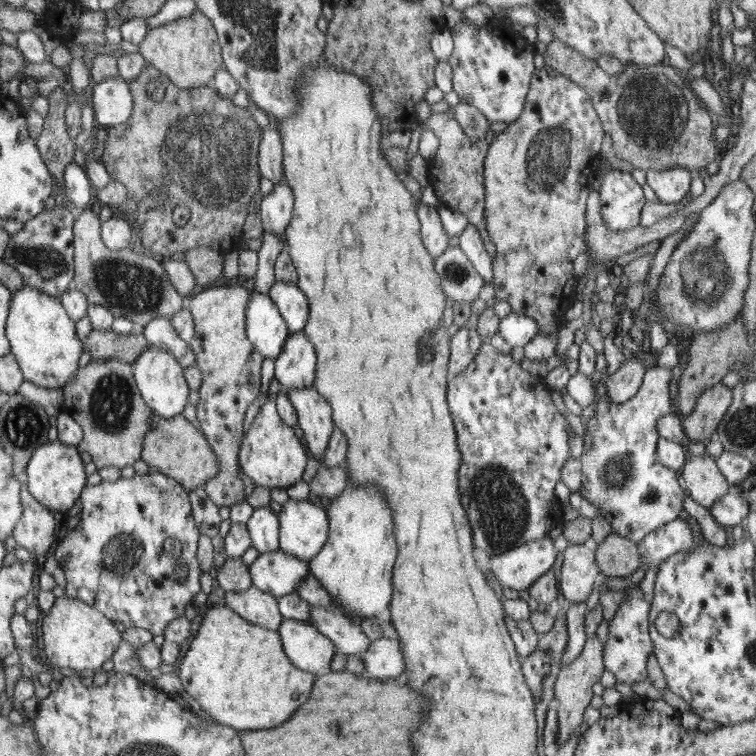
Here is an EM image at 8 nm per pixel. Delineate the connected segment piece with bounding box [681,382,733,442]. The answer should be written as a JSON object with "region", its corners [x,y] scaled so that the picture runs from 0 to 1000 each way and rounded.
{"region":[[[956,507],[937,512],[922,529],[918,542],[901,560],[906,574],[917,582],[937,585],[970,530],[968,515]]]}

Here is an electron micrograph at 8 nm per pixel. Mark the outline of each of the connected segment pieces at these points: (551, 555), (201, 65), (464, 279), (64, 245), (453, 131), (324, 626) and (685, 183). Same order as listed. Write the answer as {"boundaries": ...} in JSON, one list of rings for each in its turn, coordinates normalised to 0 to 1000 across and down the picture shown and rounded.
{"boundaries":[[[[728,710],[690,720],[677,729],[640,738],[648,758],[661,774],[694,782],[728,755],[735,743],[735,726]]],[[[262,12],[254,17],[254,21],[196,40],[183,61],[192,82],[198,82],[213,98],[220,98],[235,116],[272,115],[275,111],[282,111],[282,103],[288,94],[299,90],[287,41],[276,22],[270,21]]],[[[607,325],[593,327],[578,341],[577,351],[590,392],[610,401],[634,394],[640,370]]],[[[90,274],[69,275],[32,295],[24,310],[13,312],[13,320],[3,339],[4,345],[22,356],[33,369],[33,376],[78,393],[95,380],[101,351],[97,348],[97,296],[101,284]]],[[[598,146],[583,151],[570,152],[561,161],[563,171],[571,172],[581,187],[579,201],[566,218],[567,243],[573,243],[583,258],[586,271],[598,278],[608,279],[619,287],[622,298],[630,300],[646,336],[652,340],[657,336],[657,327],[646,307],[643,307],[640,209],[646,200],[646,188],[640,183],[619,183],[608,164],[603,160]]],[[[411,802],[409,823],[421,836],[442,849],[446,862],[479,868],[491,852],[476,827],[451,810],[437,810],[429,804]]],[[[896,221],[878,226],[854,225],[856,242],[865,251],[872,265],[882,271],[898,269],[913,251],[917,231],[907,224]]]]}

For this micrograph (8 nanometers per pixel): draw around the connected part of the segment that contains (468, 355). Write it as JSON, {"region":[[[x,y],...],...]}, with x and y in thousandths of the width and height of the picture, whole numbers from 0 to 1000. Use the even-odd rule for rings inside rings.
{"region":[[[608,434],[595,448],[598,468],[595,470],[595,499],[608,496],[616,489],[616,484],[626,478],[634,460],[640,455],[630,434]]]}

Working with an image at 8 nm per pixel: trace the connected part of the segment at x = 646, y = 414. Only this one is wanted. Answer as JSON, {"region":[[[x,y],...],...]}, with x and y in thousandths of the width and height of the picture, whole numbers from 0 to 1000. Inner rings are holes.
{"region":[[[860,485],[852,495],[844,519],[833,529],[817,533],[812,532],[804,521],[795,521],[787,537],[786,550],[776,556],[775,571],[772,571],[769,599],[769,643],[771,643],[771,647],[767,646],[769,653],[807,690],[810,705],[841,718],[877,693],[898,685],[902,664],[906,664],[905,648],[897,643],[894,623],[877,615],[869,603],[869,587],[873,585],[869,556],[874,550],[893,546],[884,512],[890,497],[889,487]]]}

